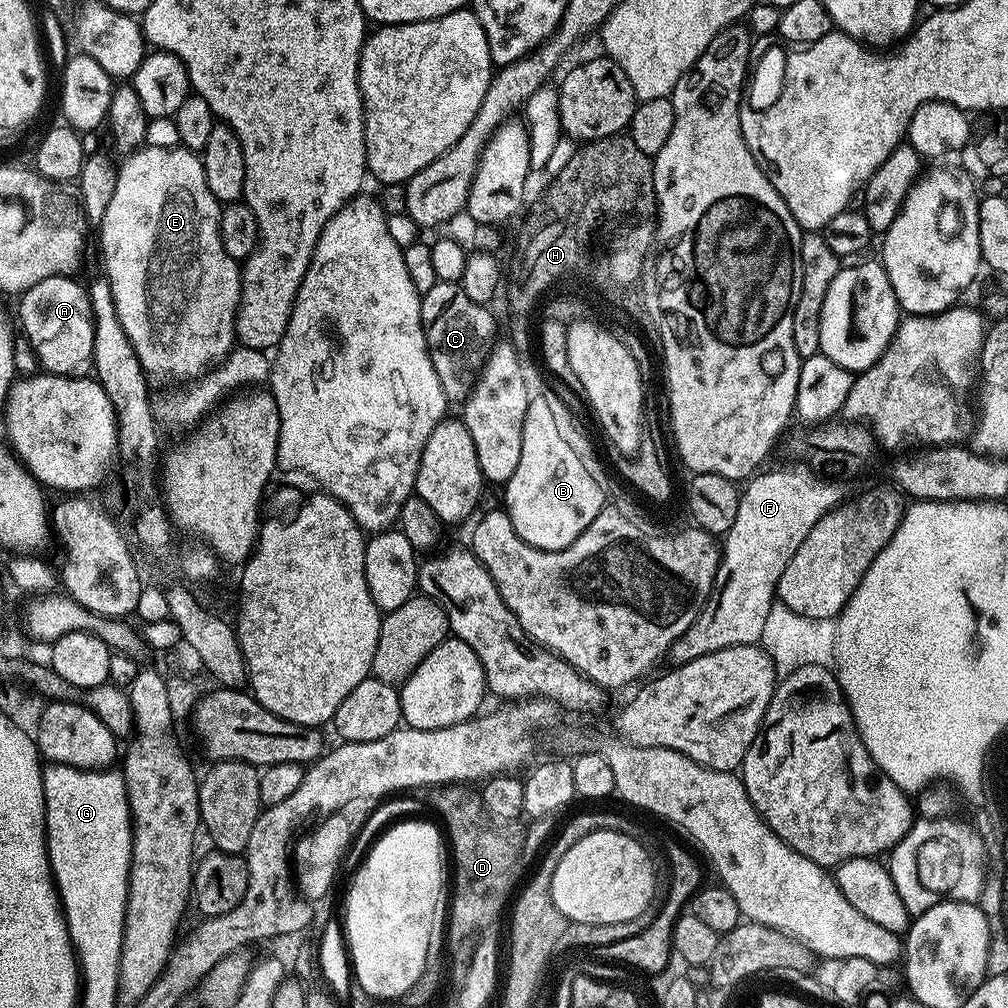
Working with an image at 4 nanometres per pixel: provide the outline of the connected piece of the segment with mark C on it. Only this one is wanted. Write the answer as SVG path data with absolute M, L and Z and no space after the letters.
M452 284L452 300L444 300L444 308L436 304L436 308L432 308L432 312L436 312L432 320L428 320L428 312L420 312L430 362L444 397L449 402L464 402L468 399L481 376L484 364L498 344L496 320L488 310L483 304L475 304L460 284Z

